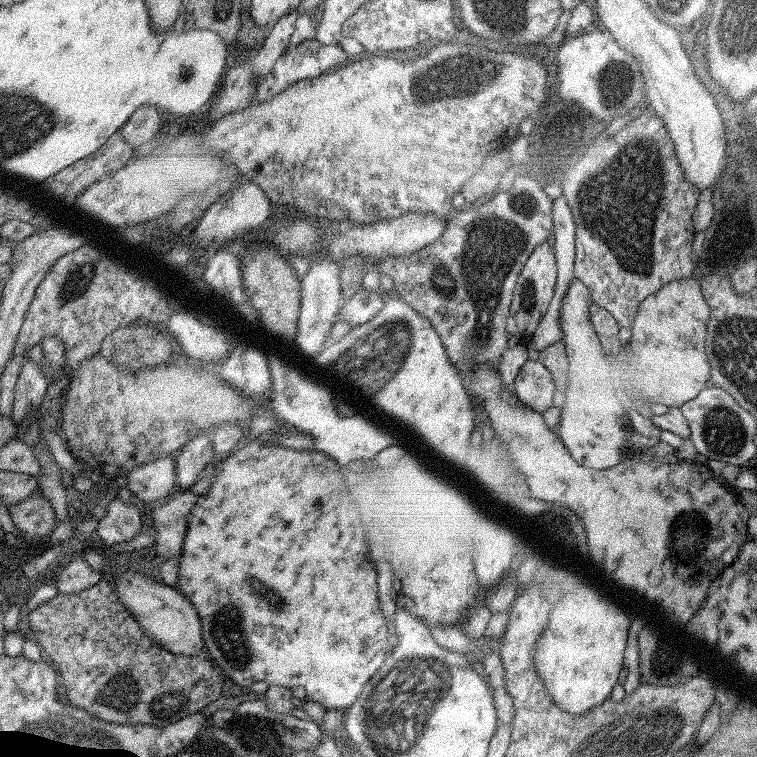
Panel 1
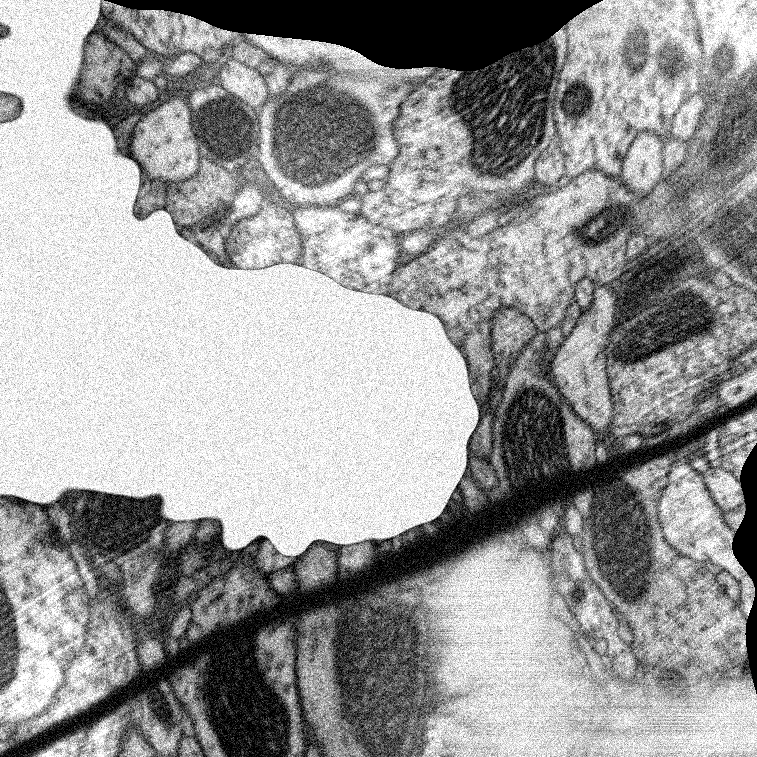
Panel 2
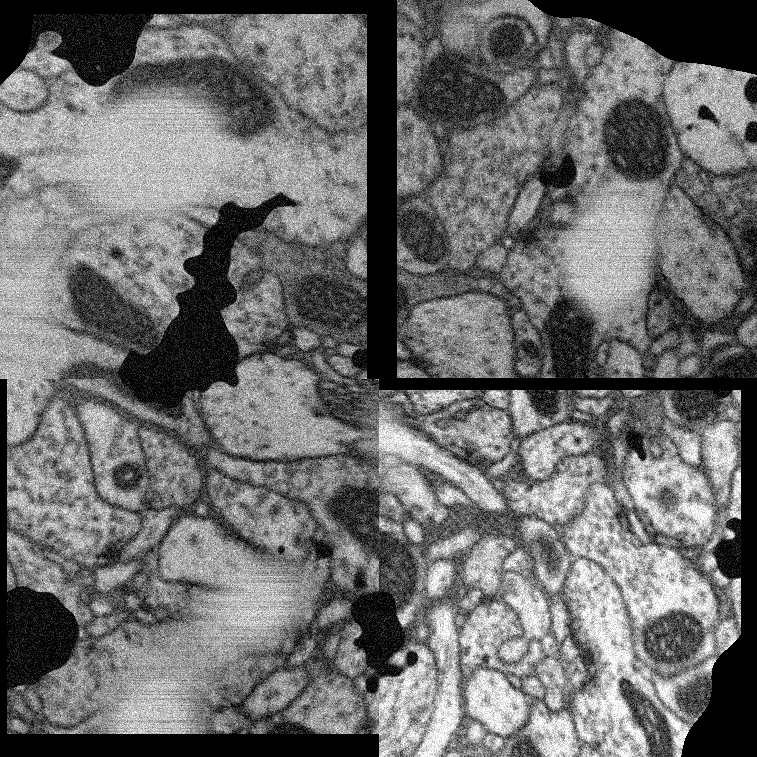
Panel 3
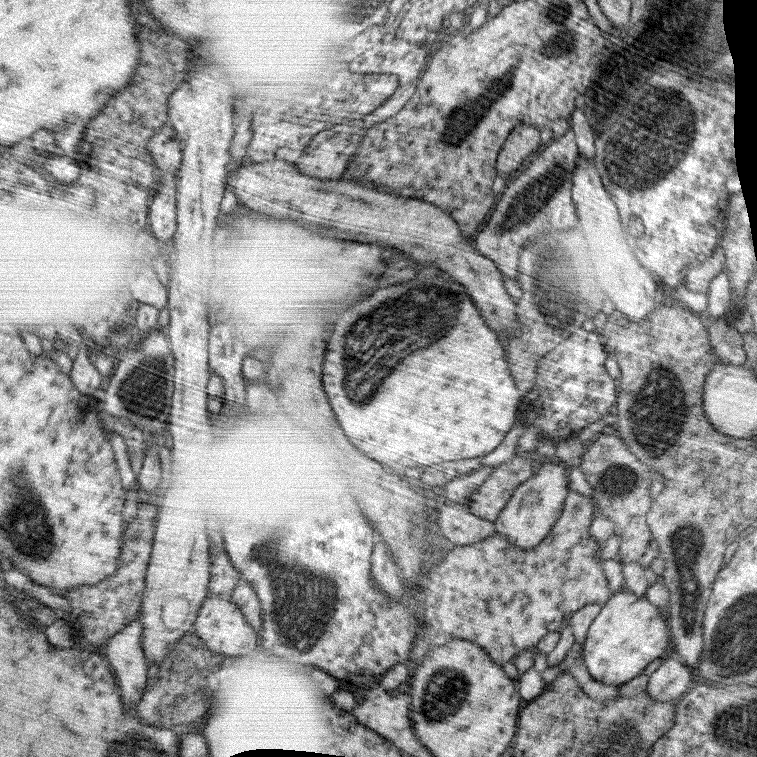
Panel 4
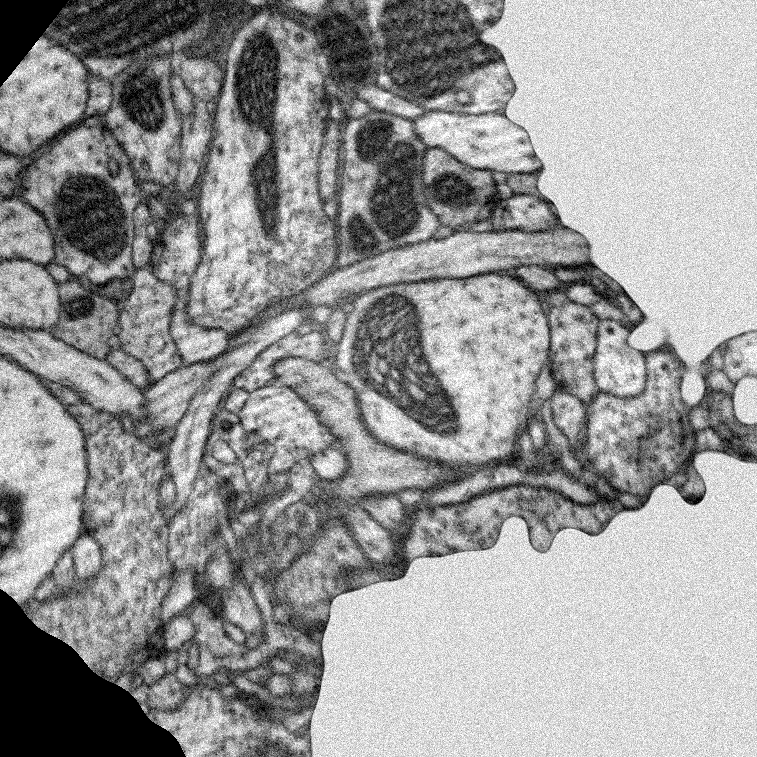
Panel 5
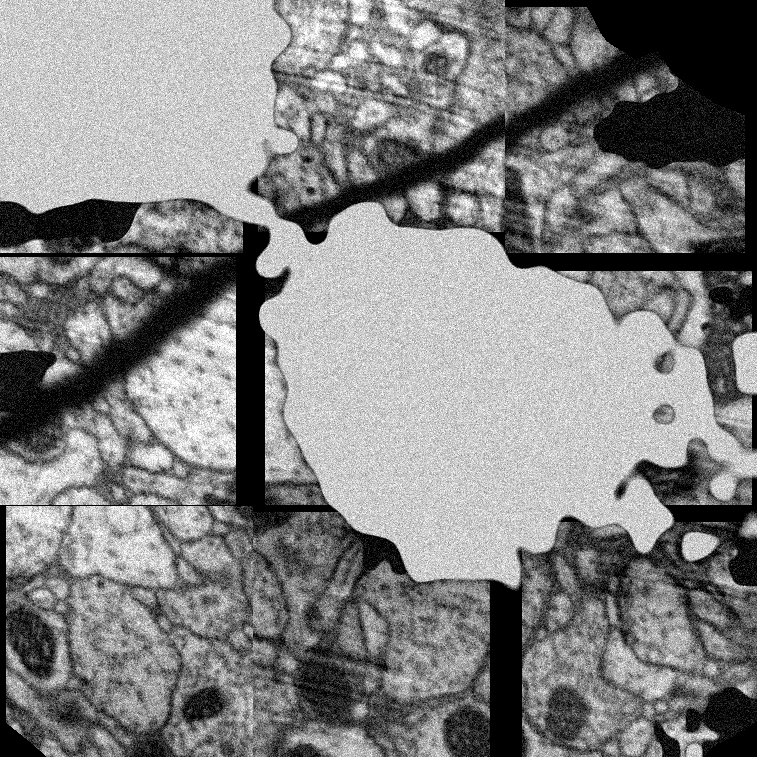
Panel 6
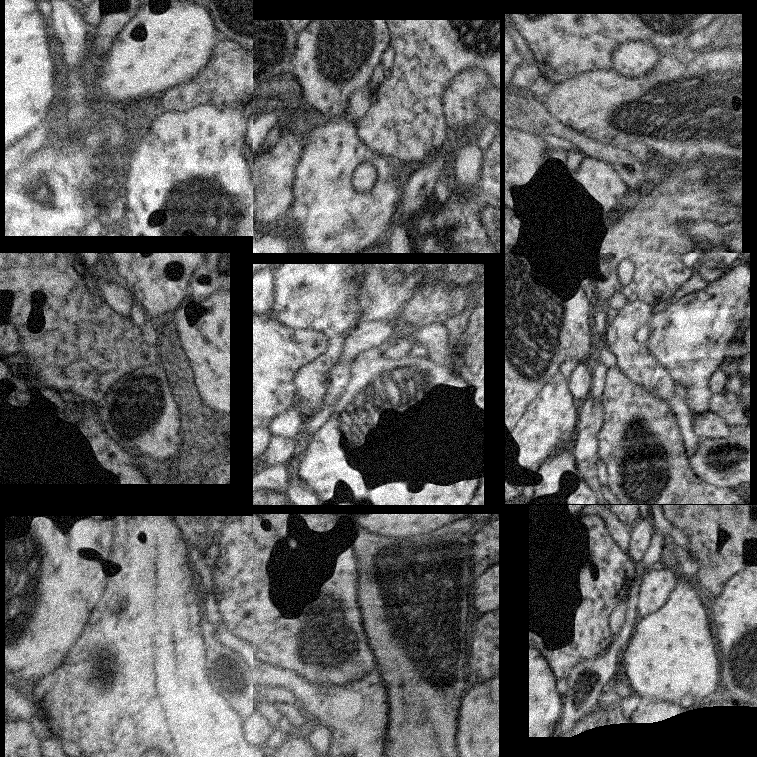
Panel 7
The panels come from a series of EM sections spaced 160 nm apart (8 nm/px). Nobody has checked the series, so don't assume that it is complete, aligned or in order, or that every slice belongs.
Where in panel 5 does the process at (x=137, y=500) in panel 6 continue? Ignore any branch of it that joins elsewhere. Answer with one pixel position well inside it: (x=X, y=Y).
(x=523, y=211)

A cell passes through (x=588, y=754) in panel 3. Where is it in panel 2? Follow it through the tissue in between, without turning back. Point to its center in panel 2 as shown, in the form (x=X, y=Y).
(x=644, y=164)

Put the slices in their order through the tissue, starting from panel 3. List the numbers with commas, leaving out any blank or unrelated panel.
3, 7, 2, 4, 5, 1, 6

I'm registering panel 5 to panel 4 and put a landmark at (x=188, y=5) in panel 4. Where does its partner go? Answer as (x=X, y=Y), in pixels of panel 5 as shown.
(x=25, y=352)

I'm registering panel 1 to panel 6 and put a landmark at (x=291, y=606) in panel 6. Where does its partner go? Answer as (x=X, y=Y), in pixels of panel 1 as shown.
(x=522, y=236)

